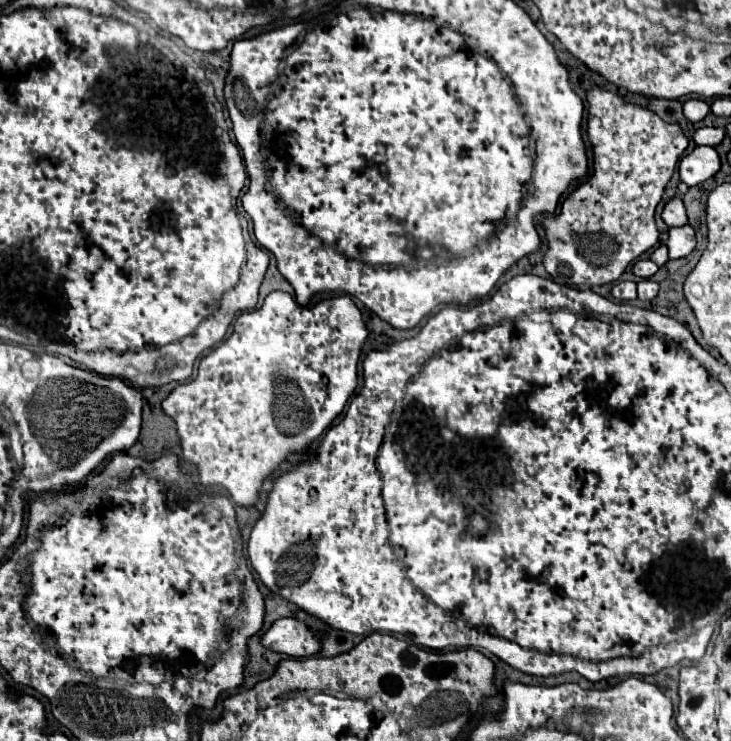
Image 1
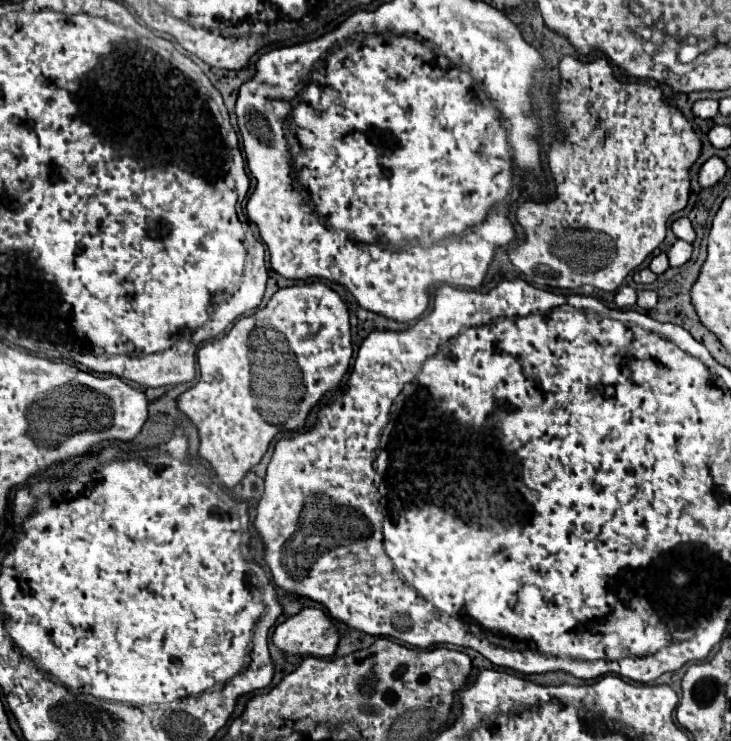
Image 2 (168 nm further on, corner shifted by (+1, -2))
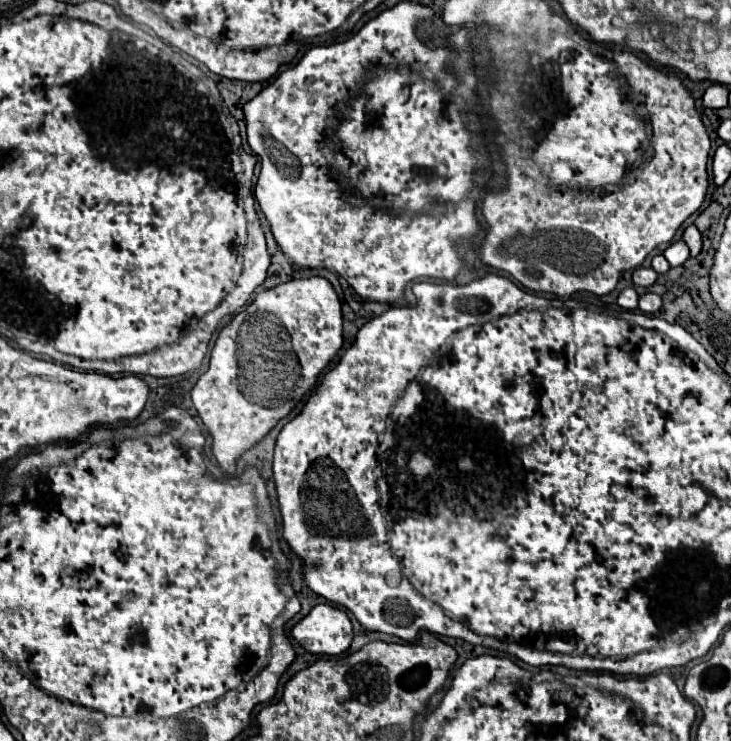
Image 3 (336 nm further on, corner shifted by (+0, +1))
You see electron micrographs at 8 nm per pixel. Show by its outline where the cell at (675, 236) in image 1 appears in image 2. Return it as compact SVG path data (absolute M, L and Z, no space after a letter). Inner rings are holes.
M676 240L672 244L672 248L668 250L668 258L670 258L670 266L682 266L690 260L692 256L692 244L686 240Z

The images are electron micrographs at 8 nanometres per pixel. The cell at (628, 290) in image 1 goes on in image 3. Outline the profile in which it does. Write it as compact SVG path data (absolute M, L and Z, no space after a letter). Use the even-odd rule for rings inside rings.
M633 287L623 289L623 291L619 293L619 299L617 299L617 303L619 303L623 309L627 309L627 311L635 311L635 309L637 309L637 301L639 301L639 295L637 295L637 291L635 291Z

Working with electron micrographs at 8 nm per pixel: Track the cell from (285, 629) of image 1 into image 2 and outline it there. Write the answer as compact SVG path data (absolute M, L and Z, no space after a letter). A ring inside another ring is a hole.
M304 608L276 626L272 642L288 654L328 658L336 650L338 632L320 608Z

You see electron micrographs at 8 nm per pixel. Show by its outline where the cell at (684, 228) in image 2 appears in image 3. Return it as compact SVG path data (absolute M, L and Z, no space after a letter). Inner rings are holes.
M691 225L691 227L685 229L685 233L683 233L683 241L689 245L689 249L691 249L691 257L697 257L699 251L701 251L701 247L703 247L703 241L701 241L701 233L697 231L695 225Z

